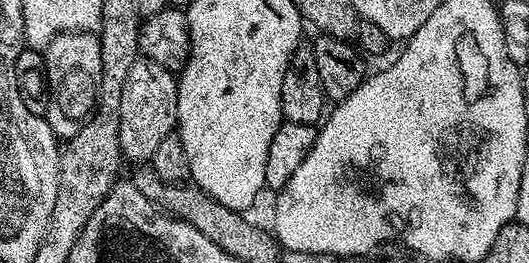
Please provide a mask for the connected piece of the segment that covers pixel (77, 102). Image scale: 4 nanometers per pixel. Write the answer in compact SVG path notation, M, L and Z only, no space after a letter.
M70 30L56 34L43 51L45 55L45 75L49 81L49 109L47 121L58 139L68 140L81 131L81 125L92 116L97 108L97 97L101 94L101 39L96 33Z

